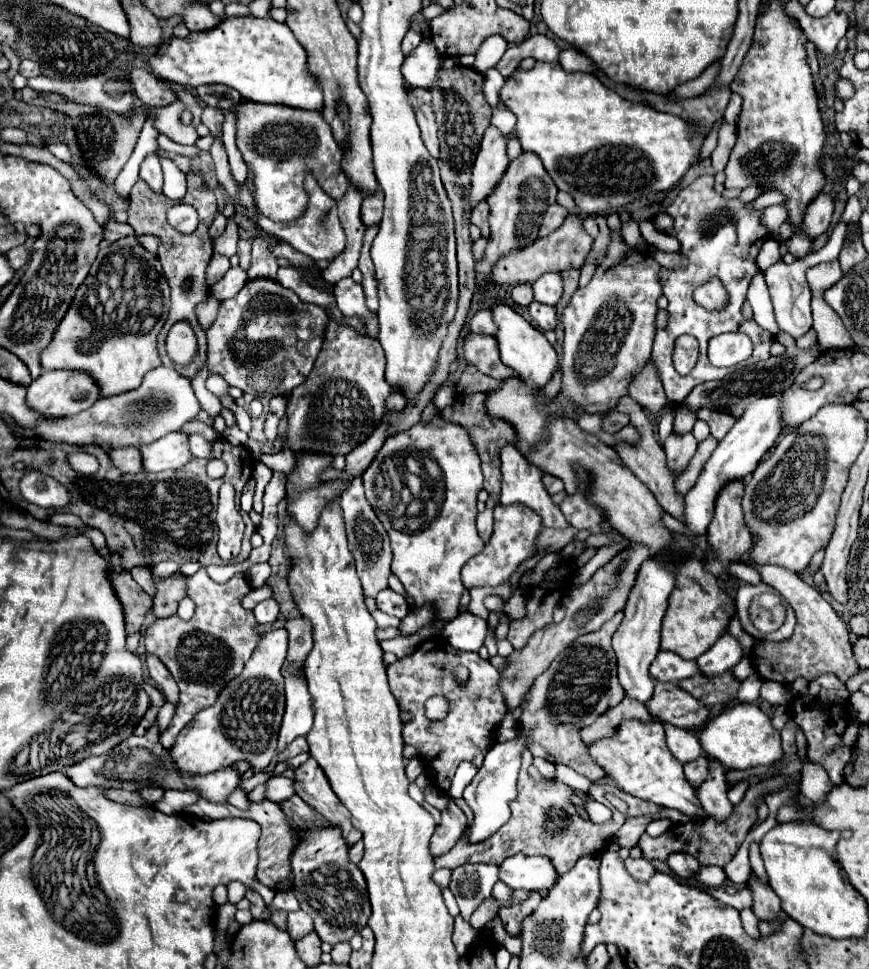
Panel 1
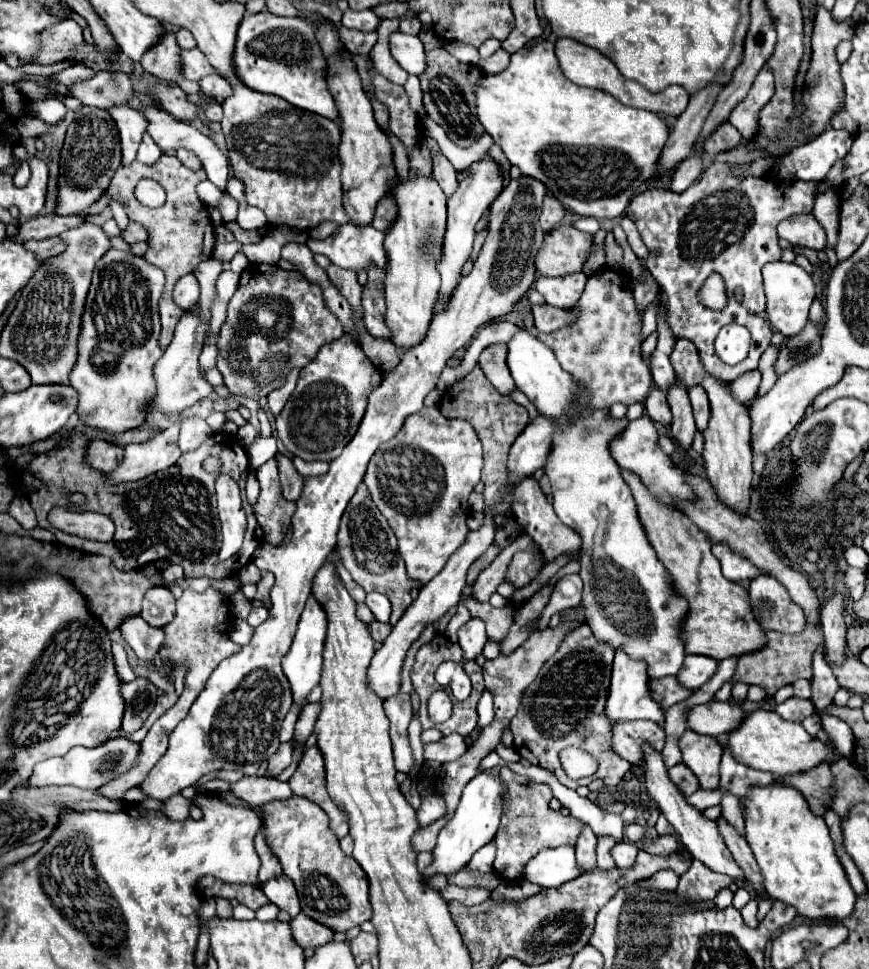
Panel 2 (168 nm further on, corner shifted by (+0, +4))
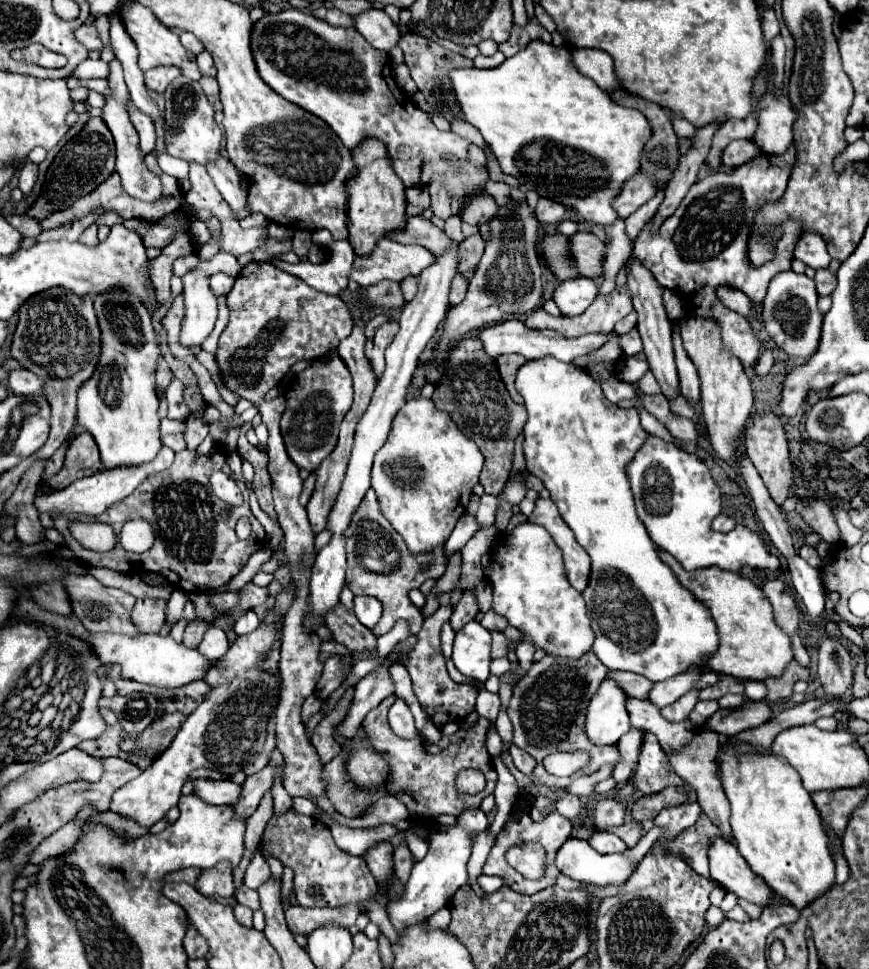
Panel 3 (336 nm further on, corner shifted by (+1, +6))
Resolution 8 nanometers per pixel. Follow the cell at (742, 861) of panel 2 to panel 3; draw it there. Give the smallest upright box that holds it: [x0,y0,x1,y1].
[668,728,732,838]

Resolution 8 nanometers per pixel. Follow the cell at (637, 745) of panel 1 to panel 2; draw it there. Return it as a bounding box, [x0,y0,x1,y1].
[643,746,745,882]

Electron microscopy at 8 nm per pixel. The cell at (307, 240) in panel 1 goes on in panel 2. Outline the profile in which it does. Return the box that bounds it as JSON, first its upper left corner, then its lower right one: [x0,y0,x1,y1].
[307,226,385,272]

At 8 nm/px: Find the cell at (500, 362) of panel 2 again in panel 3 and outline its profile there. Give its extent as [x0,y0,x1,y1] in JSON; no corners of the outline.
[496,354,526,404]

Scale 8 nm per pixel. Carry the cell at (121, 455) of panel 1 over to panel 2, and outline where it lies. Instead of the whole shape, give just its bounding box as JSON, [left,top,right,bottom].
[85,438,123,472]

